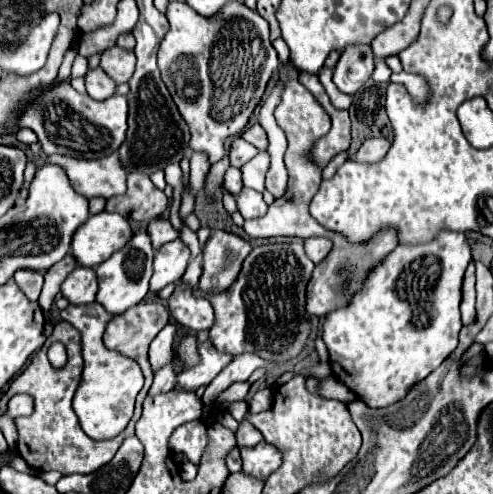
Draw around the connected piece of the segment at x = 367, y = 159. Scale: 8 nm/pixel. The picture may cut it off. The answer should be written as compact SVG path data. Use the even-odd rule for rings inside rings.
M369 138L363 142L363 146L357 150L355 154L355 160L361 162L361 164L373 164L373 162L379 162L387 150L389 150L389 142L385 138Z

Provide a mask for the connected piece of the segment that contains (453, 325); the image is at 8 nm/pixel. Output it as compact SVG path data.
M439 232L437 238L429 244L417 244L417 246L397 246L393 252L389 252L377 266L373 266L363 282L363 288L357 290L351 296L351 302L345 308L337 308L333 312L329 312L323 320L323 342L329 350L329 364L333 374L337 376L337 380L341 380L345 386L349 386L367 406L371 408L385 408L391 406L395 402L399 402L401 398L405 398L405 394L409 392L409 388L413 384L417 384L419 380L427 378L455 348L457 348L457 336L461 330L461 316L459 316L459 302L461 302L461 280L463 274L467 270L467 264L471 262L471 248L467 244L467 238L463 232Z

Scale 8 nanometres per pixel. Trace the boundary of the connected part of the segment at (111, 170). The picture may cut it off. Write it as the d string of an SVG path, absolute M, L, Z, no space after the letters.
M31 144L31 152L33 152L33 158L43 162L43 164L51 162L51 164L63 166L73 188L87 198L93 198L93 196L111 198L111 196L125 194L127 172L125 172L117 152L103 156L103 158L97 158L97 160L45 156L41 152L39 144Z

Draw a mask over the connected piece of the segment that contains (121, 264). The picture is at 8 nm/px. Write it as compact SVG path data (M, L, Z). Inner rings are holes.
M137 232L121 250L117 250L117 254L113 254L109 260L95 268L99 280L97 302L103 304L107 312L123 314L127 308L139 304L145 298L145 294L149 292L149 278L153 272L153 254L155 250L151 246L151 238L147 236L147 232Z

